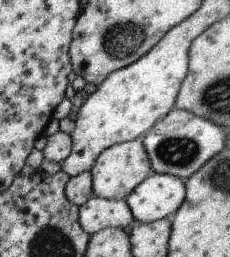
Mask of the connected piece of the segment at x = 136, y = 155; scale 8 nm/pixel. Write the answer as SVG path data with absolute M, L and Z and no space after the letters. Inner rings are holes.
M132 139L105 148L94 161L91 172L91 189L94 197L101 199L123 199L152 172L151 164L141 139Z

